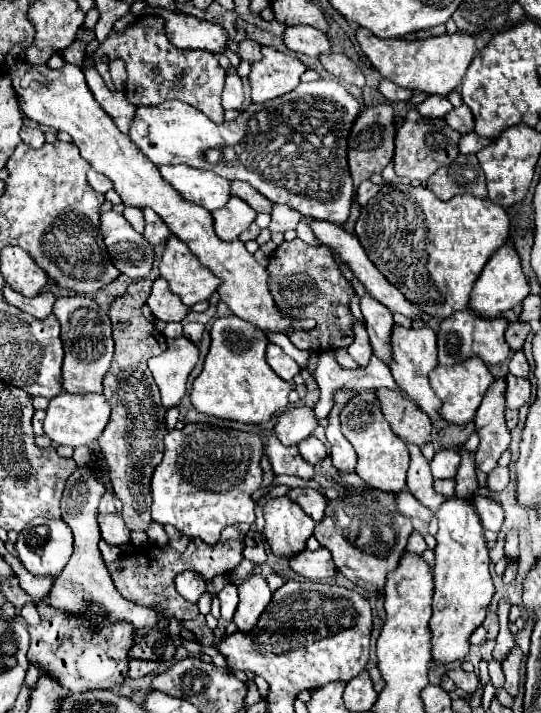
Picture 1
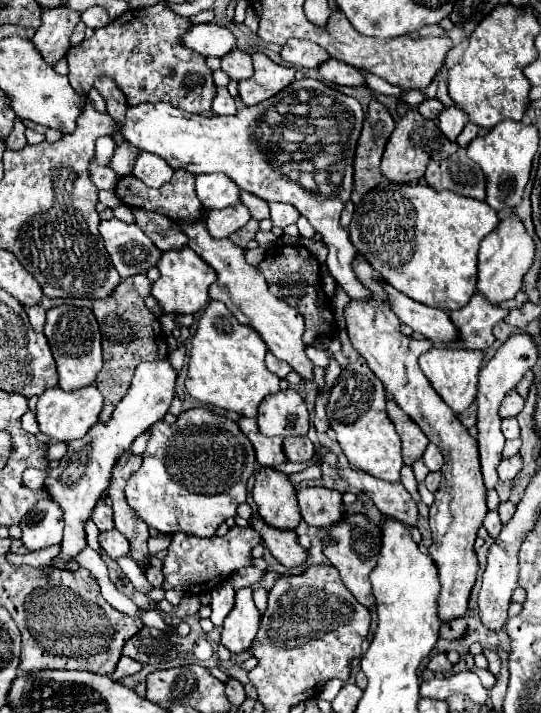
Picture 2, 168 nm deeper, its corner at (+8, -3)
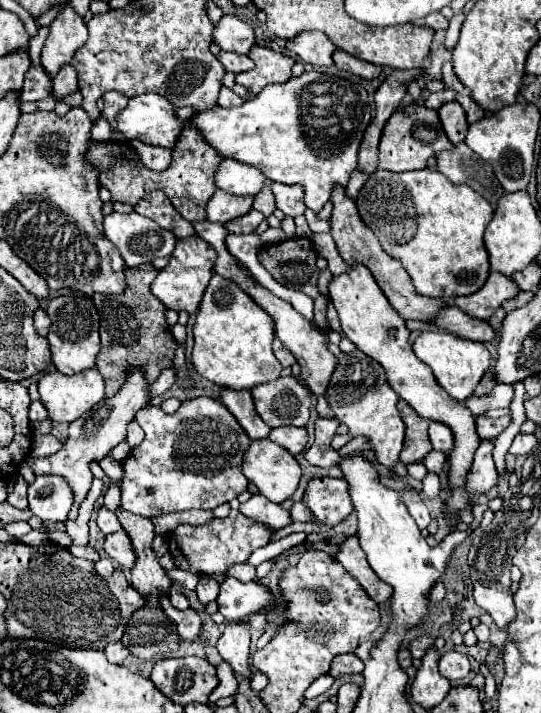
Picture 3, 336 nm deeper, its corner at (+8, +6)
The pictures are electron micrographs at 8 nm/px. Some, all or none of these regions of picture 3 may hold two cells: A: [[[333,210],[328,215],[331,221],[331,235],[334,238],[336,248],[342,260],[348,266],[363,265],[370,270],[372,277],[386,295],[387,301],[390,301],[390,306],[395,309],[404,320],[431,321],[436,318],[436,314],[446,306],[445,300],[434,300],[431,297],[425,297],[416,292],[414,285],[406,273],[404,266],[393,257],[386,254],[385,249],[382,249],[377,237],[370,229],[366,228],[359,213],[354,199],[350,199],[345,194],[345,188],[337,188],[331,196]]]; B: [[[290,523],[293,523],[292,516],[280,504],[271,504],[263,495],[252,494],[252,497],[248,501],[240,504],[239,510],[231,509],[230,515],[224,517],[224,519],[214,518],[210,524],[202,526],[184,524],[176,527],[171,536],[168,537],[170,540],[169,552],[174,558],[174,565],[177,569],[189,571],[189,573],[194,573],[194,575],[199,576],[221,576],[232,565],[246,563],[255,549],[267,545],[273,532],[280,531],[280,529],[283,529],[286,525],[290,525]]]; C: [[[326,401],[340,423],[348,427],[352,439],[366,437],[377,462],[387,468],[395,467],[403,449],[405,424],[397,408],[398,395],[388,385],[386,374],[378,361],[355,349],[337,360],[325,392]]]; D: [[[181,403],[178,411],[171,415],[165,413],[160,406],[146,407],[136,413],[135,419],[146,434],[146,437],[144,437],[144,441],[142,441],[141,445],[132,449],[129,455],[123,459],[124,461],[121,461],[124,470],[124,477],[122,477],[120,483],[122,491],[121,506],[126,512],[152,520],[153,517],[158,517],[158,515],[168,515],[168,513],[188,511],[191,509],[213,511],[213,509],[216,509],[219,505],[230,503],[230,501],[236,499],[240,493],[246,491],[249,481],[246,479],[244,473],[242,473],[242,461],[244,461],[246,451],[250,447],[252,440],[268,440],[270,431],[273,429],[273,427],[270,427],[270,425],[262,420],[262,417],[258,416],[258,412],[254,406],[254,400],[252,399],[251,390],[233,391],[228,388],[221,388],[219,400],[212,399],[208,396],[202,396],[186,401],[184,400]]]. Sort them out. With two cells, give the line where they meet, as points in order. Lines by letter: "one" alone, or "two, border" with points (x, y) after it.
A: one
B: two, border (239, 509), (245, 516), (261, 522), (273, 531)
C: one
D: two, border (220, 400), (237, 420), (251, 440)

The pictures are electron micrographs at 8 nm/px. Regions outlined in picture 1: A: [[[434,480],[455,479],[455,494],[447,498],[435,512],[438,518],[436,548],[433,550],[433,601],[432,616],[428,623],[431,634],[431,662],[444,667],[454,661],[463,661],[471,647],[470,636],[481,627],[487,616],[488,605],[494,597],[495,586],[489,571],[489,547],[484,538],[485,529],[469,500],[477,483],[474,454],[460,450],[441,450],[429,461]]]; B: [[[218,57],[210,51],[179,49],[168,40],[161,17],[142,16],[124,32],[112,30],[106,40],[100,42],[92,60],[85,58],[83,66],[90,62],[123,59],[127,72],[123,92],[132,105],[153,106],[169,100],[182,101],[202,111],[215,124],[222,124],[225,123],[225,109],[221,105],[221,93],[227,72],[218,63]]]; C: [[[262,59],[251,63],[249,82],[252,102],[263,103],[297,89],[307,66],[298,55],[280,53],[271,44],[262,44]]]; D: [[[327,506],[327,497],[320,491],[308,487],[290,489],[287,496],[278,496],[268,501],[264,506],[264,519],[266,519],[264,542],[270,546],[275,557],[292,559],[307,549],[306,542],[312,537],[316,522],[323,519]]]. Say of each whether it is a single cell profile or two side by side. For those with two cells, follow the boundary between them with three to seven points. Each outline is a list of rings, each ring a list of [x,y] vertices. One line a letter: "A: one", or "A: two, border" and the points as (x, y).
A: two, border (460, 450), (460, 461), (455, 479)
B: one
C: one
D: two, border (286, 496), (295, 502), (315, 522)

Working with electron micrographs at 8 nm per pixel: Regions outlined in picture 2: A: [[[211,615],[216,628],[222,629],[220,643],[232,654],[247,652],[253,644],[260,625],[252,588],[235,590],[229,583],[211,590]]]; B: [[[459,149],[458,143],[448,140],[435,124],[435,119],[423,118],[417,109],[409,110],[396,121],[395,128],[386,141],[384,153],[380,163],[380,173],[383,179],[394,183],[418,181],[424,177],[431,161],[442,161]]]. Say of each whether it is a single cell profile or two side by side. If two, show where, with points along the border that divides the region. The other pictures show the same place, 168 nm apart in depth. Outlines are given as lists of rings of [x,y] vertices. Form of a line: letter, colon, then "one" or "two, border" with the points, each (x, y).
A: two, border (236, 591), (233, 607), (220, 627)
B: one

